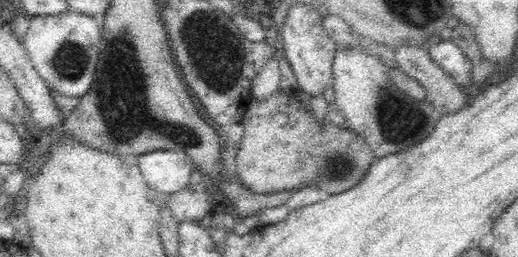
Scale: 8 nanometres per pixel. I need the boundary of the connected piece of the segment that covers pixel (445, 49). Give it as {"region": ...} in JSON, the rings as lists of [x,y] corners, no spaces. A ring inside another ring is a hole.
{"region":[[[450,39],[434,40],[427,45],[432,61],[443,68],[461,87],[468,86],[472,67],[466,55]]]}

